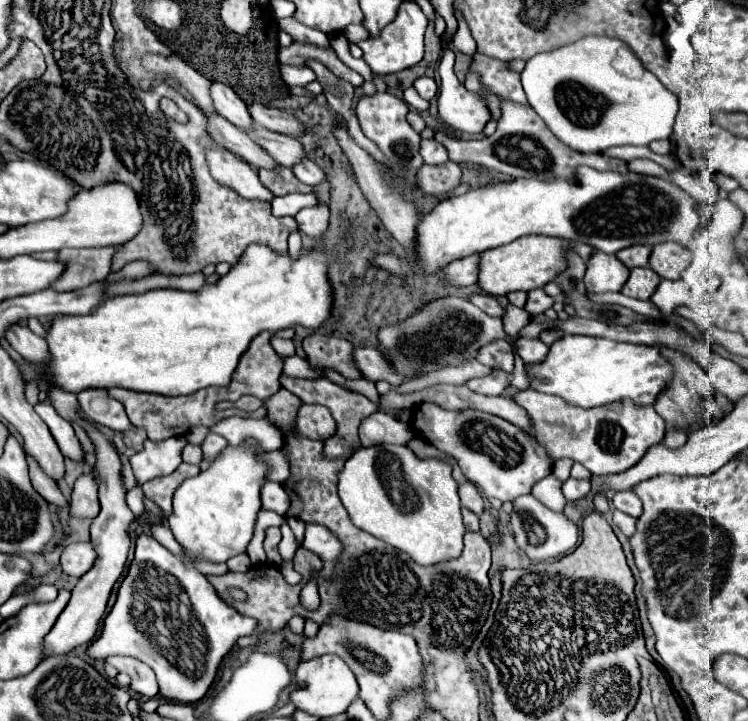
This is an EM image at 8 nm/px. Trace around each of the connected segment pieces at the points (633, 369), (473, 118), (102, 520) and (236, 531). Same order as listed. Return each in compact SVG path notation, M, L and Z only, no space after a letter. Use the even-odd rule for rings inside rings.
M564 334L550 346L542 362L526 364L526 376L530 388L536 392L560 396L578 408L594 408L626 398L636 404L654 404L656 396L672 382L674 368L660 356L656 346L636 346L608 338Z
M443 42L443 55L440 60L440 96L438 96L438 114L440 118L468 134L480 134L484 126L492 120L492 112L488 108L486 98L480 92L470 92L458 82L454 74L455 54Z
M50 388L50 398L52 398L52 404L56 408L56 412L66 418L68 422L76 420L80 422L94 446L96 446L96 468L98 468L98 474L100 474L100 504L102 504L102 510L100 514L92 520L92 544L96 548L96 562L94 566L78 580L78 584L74 586L72 590L72 598L68 602L68 606L62 610L62 614L58 616L54 628L46 634L44 638L44 644L42 644L42 654L44 658L48 656L60 656L60 654L68 654L70 650L74 650L76 646L86 646L94 640L94 636L98 634L98 626L104 618L104 610L106 610L106 604L108 604L108 596L112 592L112 586L116 584L116 580L120 578L122 570L124 570L124 562L126 562L126 556L128 556L128 548L130 548L130 536L128 536L128 526L130 522L134 520L134 514L128 510L126 502L124 502L124 496L126 496L126 490L122 486L122 480L120 480L120 458L116 456L116 450L114 446L106 440L104 434L100 434L94 426L86 424L82 420L82 416L78 414L78 400L76 400L76 394L70 394L70 392L64 392L64 390L58 390L58 388Z
M252 442L240 448L226 446L208 470L184 480L174 492L174 510L168 522L172 534L188 552L200 552L216 564L246 552L260 512L260 486L266 480L266 464L258 462L256 454L260 452L252 448Z

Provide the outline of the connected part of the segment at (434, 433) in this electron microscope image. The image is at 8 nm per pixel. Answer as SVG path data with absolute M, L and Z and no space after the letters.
M424 402L414 410L412 428L432 446L456 458L466 480L476 482L488 496L502 502L528 494L538 480L552 472L554 460L536 438L508 420L482 410L444 410Z

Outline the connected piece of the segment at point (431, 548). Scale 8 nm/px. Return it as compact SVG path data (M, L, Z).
M380 444L356 450L338 474L338 496L352 524L406 552L418 564L458 558L464 524L452 466L438 458L418 458L408 446Z

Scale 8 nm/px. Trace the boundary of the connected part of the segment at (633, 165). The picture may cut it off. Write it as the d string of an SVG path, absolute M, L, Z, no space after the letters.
M636 158L636 160L630 160L628 162L630 166L630 172L636 172L636 174L646 174L646 176L662 176L662 178L670 178L668 170L662 168L660 164L656 164L654 160L648 160L648 158Z

